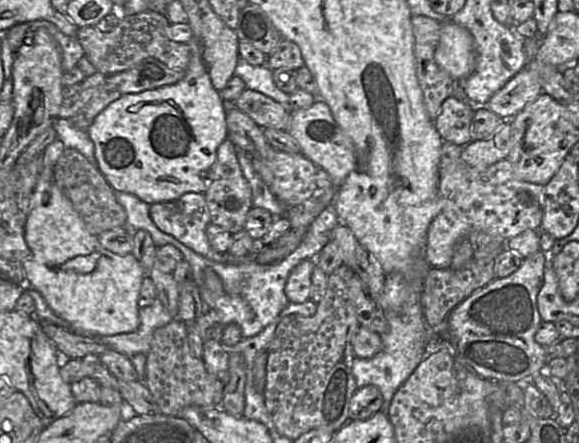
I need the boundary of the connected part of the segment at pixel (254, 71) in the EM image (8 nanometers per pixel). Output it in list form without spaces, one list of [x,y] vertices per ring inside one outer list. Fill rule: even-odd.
[[[239,57],[234,75],[240,77],[247,89],[260,92],[289,109],[290,95],[281,91],[274,83],[272,69],[265,65],[251,65]]]

